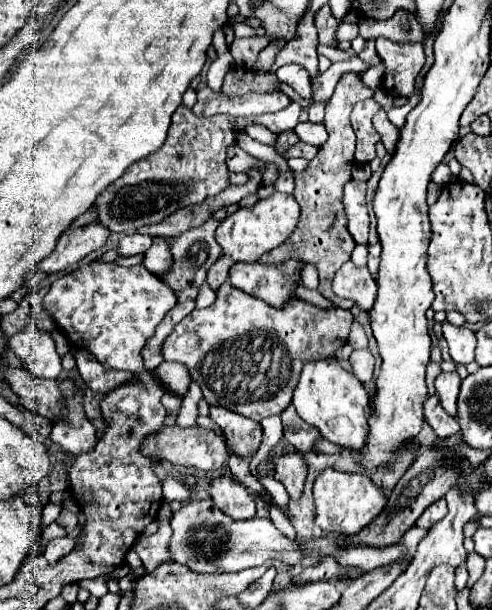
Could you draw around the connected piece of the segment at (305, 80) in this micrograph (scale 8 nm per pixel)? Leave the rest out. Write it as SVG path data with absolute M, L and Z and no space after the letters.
M287 64L287 66L281 66L275 76L289 84L303 100L305 100L309 105L313 104L313 92L311 92L311 82L309 82L309 74L305 68L297 66L297 64Z

